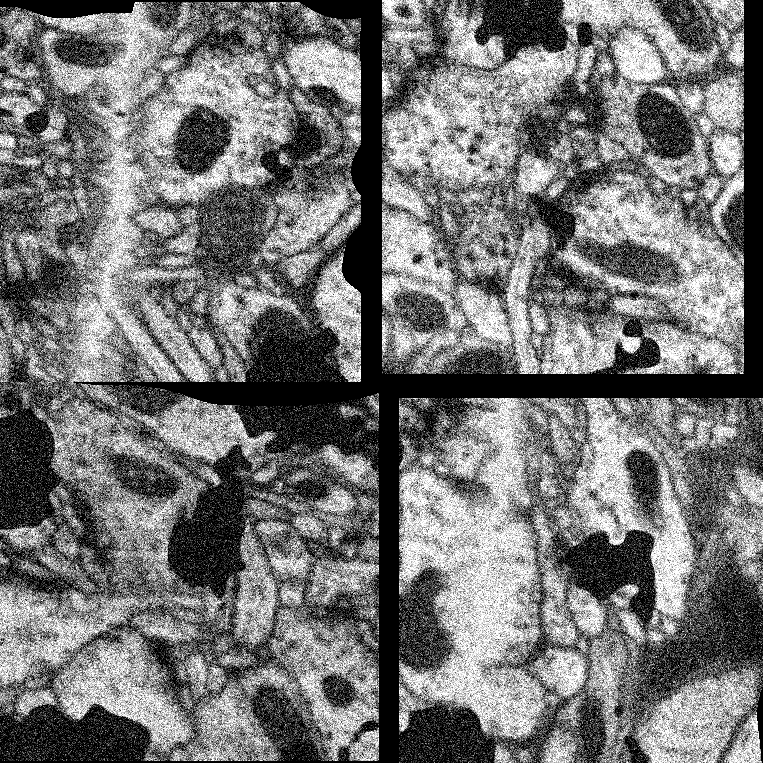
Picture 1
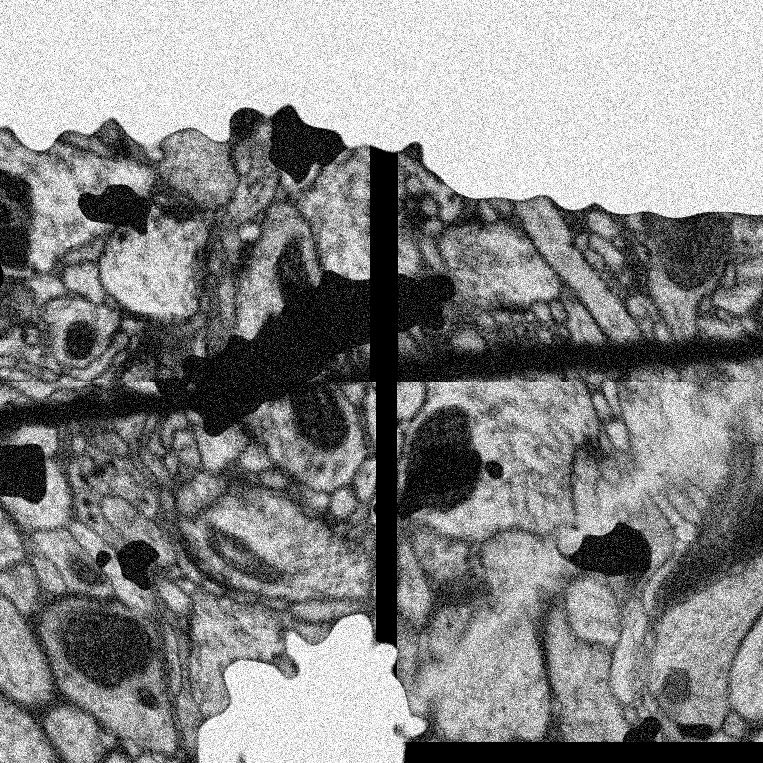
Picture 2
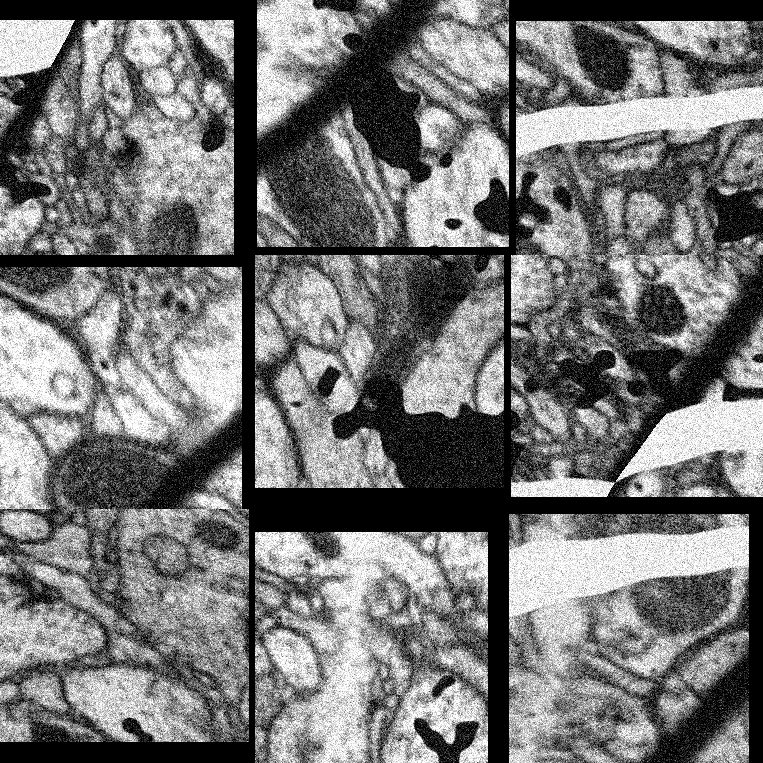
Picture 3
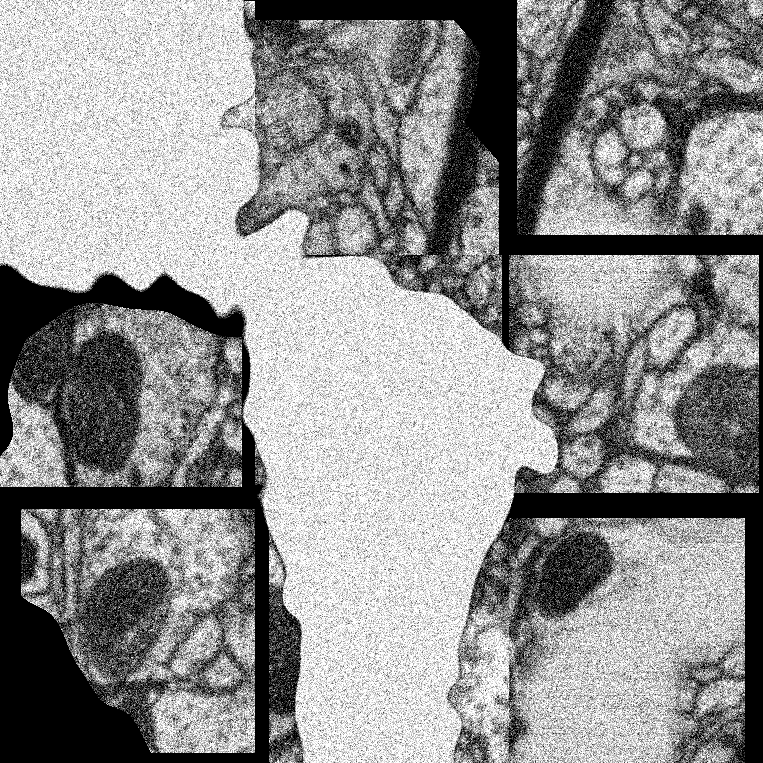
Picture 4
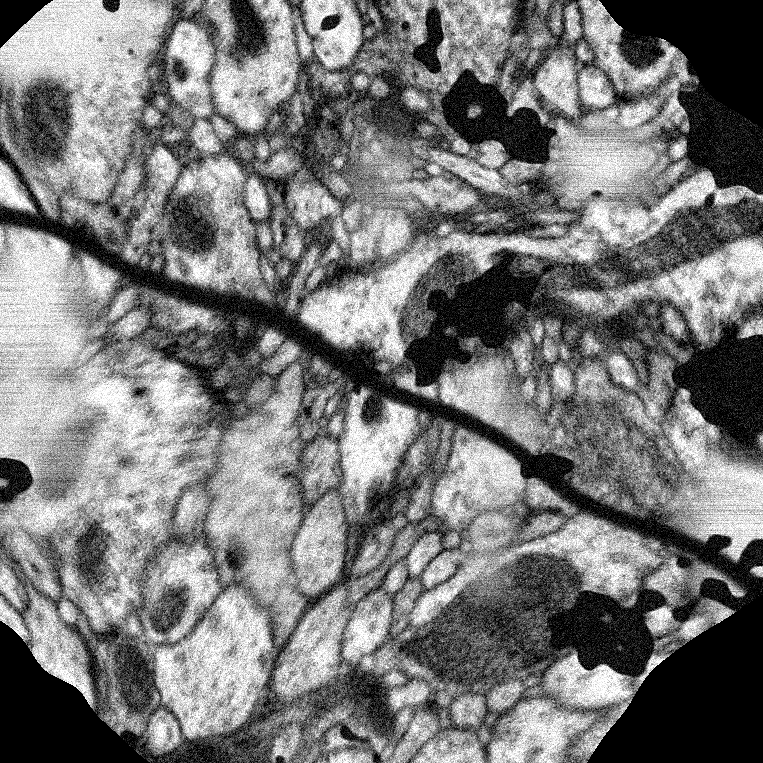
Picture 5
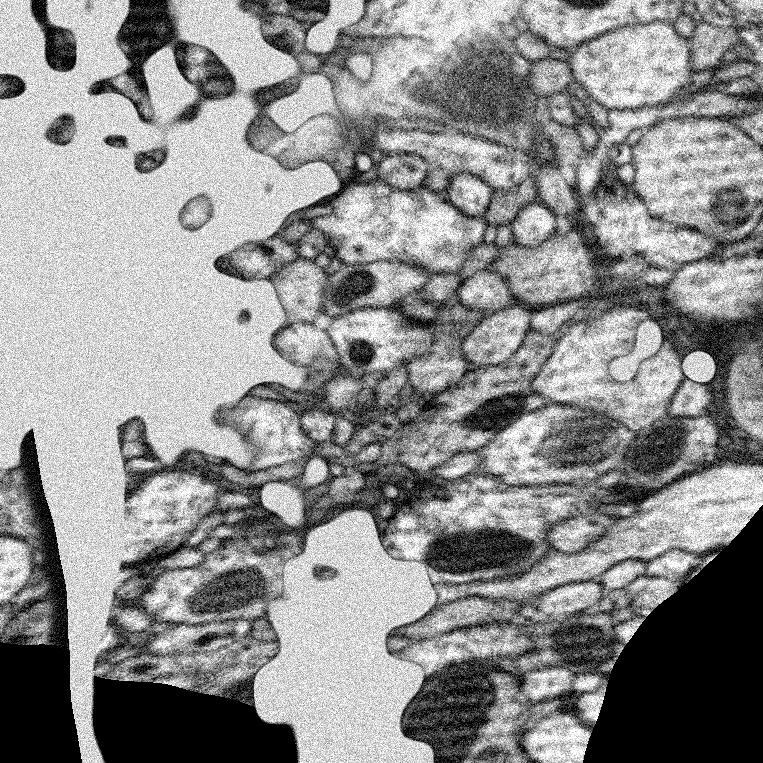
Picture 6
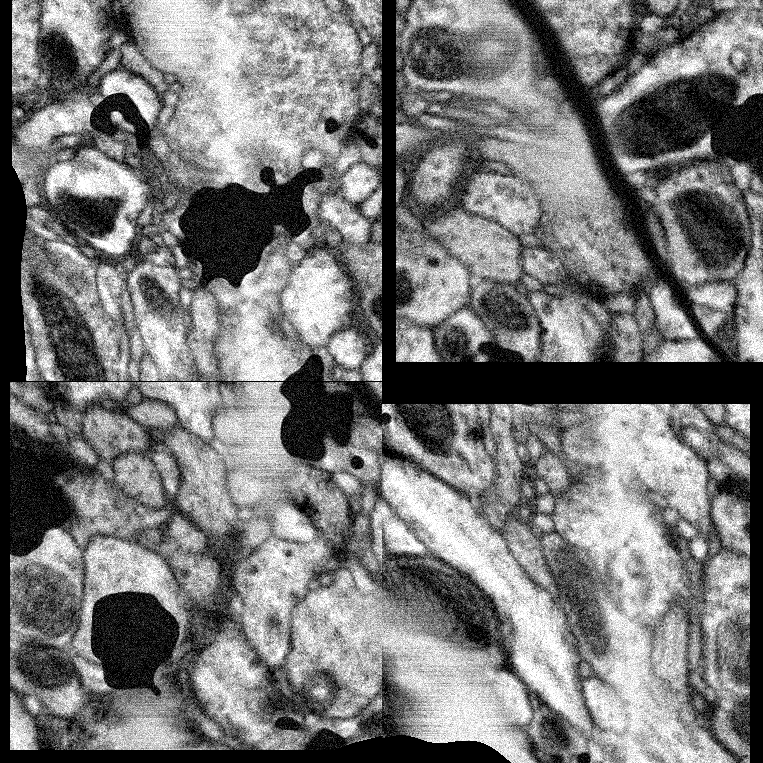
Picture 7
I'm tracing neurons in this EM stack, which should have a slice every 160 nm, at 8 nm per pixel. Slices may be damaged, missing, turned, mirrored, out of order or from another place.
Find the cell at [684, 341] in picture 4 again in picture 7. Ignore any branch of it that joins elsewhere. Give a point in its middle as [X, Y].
[359, 183]

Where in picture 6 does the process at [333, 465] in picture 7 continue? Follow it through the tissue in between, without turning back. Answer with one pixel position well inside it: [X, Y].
[546, 77]

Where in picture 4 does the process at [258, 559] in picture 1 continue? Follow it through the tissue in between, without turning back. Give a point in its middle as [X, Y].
[355, 230]

